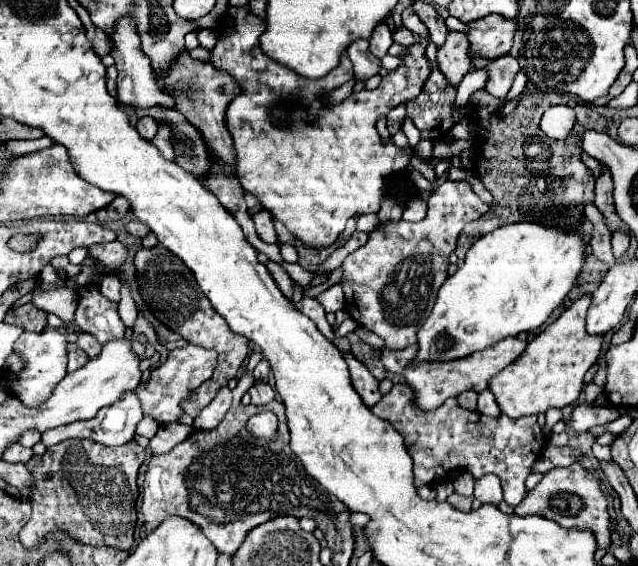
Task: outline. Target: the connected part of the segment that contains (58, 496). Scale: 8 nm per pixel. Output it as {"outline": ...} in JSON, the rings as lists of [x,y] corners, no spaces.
{"outline":[[[64,440],[52,450],[48,448],[44,456],[34,455],[27,463],[27,469],[34,475],[34,487],[30,489],[29,501],[32,504],[32,518],[20,532],[20,540],[26,548],[34,548],[48,532],[66,530],[78,542],[92,546],[112,546],[118,550],[130,550],[134,544],[136,526],[136,498],[138,498],[138,468],[144,462],[144,448],[134,440],[126,446],[110,448],[86,440]]]}

